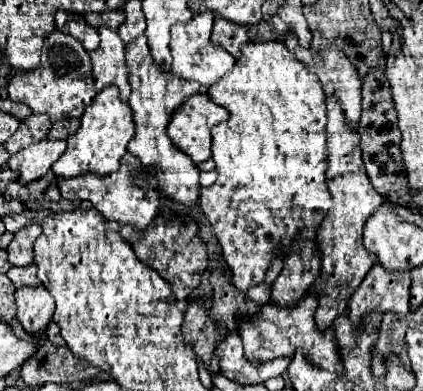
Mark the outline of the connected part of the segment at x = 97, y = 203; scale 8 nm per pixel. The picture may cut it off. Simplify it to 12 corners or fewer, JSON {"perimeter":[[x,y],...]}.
{"perimeter":[[130,152],[108,176],[58,180],[62,198],[144,230],[158,214],[156,176]]}

